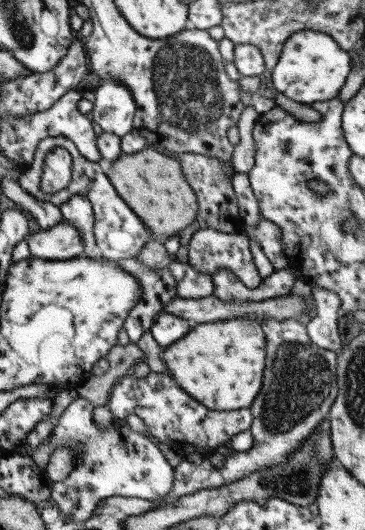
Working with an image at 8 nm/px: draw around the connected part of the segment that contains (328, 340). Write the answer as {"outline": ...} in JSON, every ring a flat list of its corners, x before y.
{"outline":[[312,286,311,293,314,308,313,317,305,325,307,336,315,346,337,352,341,346,337,333,339,298,335,292,319,286]]}

